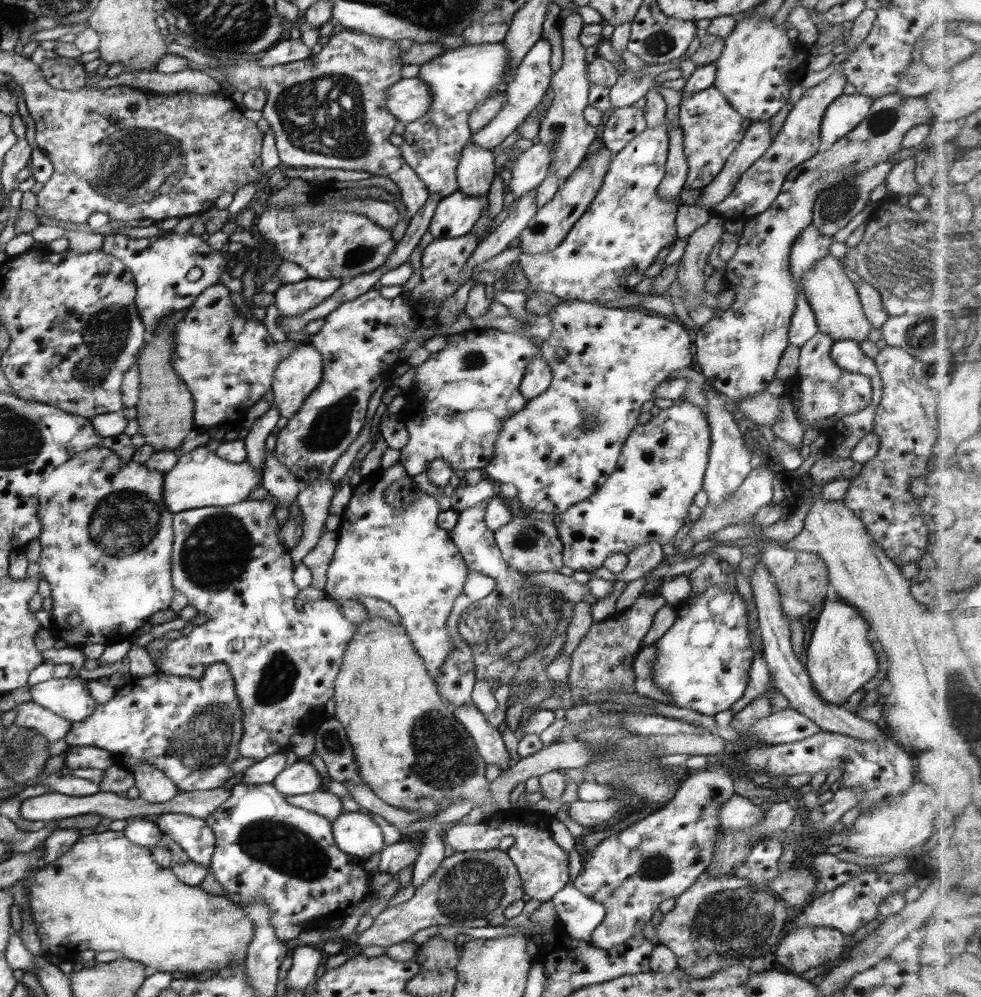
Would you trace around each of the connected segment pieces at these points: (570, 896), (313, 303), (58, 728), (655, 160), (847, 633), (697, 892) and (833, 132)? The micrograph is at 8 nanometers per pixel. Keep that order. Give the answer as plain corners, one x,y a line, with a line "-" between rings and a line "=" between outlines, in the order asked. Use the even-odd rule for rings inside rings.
568,883
552,897
562,930
571,939
590,943
590,936
602,924
606,908
=
308,277
296,283
282,283
272,294
275,296
274,306
287,317
295,317
311,311
323,300
332,296
343,283
341,279
322,280
=
34,702
20,704
16,708
15,722
19,728
34,728
49,742
62,740
70,732
72,723
=
668,121
656,128
644,129
613,155
595,199
554,250
542,254
520,254
518,263
529,284
526,294
552,292
566,301
604,304
635,291
636,285
645,278
644,271
655,262
658,252
677,240
674,221
679,204
659,197
658,192
667,161
667,124
=
832,594
825,601
819,614
808,649
806,650
806,670
815,691
830,704
846,702
854,692
861,691
865,682
879,671
877,653
871,645
869,624
860,611
846,601
=
704,872
694,884
676,897
674,909
663,916
655,931
658,944
666,946
677,957
678,968
692,979
704,979
742,962
744,958
751,960
774,950
787,931
790,919
789,908
769,887
737,875
711,875
=
842,94
825,110
819,126
820,141
834,144
854,130
870,114
873,98
863,95

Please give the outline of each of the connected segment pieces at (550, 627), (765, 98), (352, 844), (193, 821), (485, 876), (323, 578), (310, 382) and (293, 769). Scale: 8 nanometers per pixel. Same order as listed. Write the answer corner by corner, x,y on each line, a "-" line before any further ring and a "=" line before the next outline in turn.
484,502
458,512
457,523
450,531
467,568
496,582
490,594
465,610
457,629
473,648
476,680
487,680
490,684
498,680
504,686
511,682
510,696
515,696
518,688
541,679
544,669
562,653
567,626
574,615
574,602
544,587
528,584
528,574
505,563
494,542
493,530
485,523
487,506
488,502
=
750,16
750,18
744,18
742,22
738,22
735,25
734,31
730,33
730,36
725,38
725,45
722,51
722,54
716,60
715,65
716,69
716,79
714,80
714,88
719,92
722,92
722,95
725,99
728,99
728,102
734,107
734,110
737,110
744,118
750,119
751,121
770,121
770,118
774,116
786,103
789,102
788,98
790,97
791,89
794,86
800,85
801,81
804,78
804,68
802,68
801,62
796,59
796,46
795,41
792,41
788,35
786,35
787,30
784,28
778,28
772,24
772,18
762,18
762,16
=
364,810
344,811
331,821
331,827
338,848
356,858
366,860
385,847
381,826
=
164,813
152,819
163,834
182,847
190,861
208,868
215,849
215,836
205,819
176,813
=
507,851
449,852
442,864
424,884
416,887
410,900
386,908
374,918
368,930
358,936
360,949
368,946
388,947
406,942
425,928
440,924
452,927
496,927
507,919
504,910
522,899
522,879
=
326,531
318,540
318,544
304,558
304,564
311,572
314,588
322,590
327,581
327,571
330,562
333,560
334,551
337,547
337,531
=
308,343
294,349
278,363
271,390
275,396
273,404
279,408
283,422
303,406
308,395
322,382
322,375
322,355
=
297,760
294,764
284,768
271,783
284,796
298,796
318,791
321,776
308,761

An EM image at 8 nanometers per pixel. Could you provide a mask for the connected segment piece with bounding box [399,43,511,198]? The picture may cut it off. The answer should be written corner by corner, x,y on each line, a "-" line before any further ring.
504,43
462,45
457,48
447,49
440,56
430,59
430,62
422,64
418,73
418,80
426,82
430,90
431,105
428,112
422,118
406,125
404,133
404,145
400,147
404,160
414,169
414,172
422,179
429,194
439,194
442,198
450,193
458,191
456,169
461,159
461,150
465,148
473,133
468,124
468,117
478,105
488,99
488,95
494,91
498,83
508,75
509,50

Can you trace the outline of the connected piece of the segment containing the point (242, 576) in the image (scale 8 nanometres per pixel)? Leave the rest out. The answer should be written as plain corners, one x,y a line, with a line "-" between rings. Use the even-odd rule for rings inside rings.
248,499
230,507
198,508
173,514
172,584
175,590
186,596
188,600
187,604
207,616
208,621
201,625
196,625
189,634
172,641
168,647
163,648
163,652
157,658
153,658
157,671
174,676
198,678
208,665
214,663
223,663
226,668
230,669
231,675
235,680
236,694
238,695
238,700
243,711
242,724
244,732
242,738
239,740
238,752
242,758
255,758
255,762
264,760
267,756
273,755
275,752
290,750
288,741
293,734
311,732
316,725
328,717
326,703
334,696
334,683
342,666
346,645
352,640
354,633
359,629
356,623
349,621
343,615
342,605
334,599
322,598
315,601
308,600
308,602
305,602
302,611
296,609
294,600
296,600
300,589
293,581
294,566
289,550
281,544
281,540
278,540
277,532
280,525
274,516
276,508
277,506
272,505
270,501
252,501

